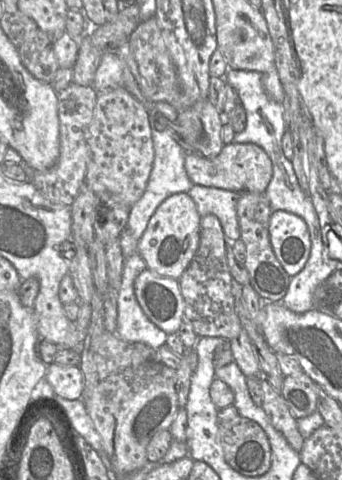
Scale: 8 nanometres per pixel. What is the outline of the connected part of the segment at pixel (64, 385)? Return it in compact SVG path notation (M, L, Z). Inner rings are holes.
M52 363L47 366L45 379L57 395L68 400L82 399L84 375L79 366Z

